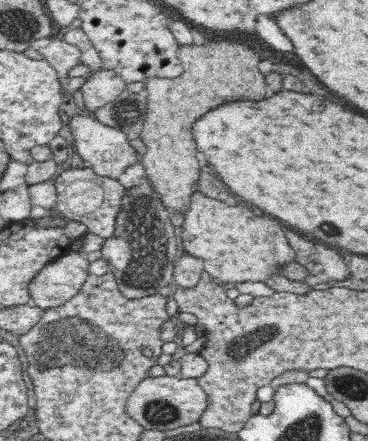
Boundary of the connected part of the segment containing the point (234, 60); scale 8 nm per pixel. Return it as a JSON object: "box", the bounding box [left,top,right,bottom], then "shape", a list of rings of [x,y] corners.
{"box":[139,39,265,214],"shape":[[[217,39],[205,42],[204,45],[181,45],[179,49],[179,58],[182,62],[184,71],[177,78],[150,78],[145,80],[145,95],[147,97],[147,114],[143,130],[139,138],[146,145],[146,152],[141,157],[141,166],[145,168],[145,178],[153,191],[157,193],[157,198],[165,207],[165,211],[184,214],[189,210],[192,194],[197,190],[199,182],[199,160],[197,160],[198,148],[193,138],[193,125],[199,121],[207,110],[227,104],[227,102],[237,102],[237,100],[263,100],[265,98],[265,78],[259,72],[258,64],[261,63],[261,57],[253,47],[247,46],[247,43],[236,40]]]}

